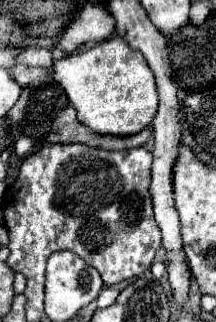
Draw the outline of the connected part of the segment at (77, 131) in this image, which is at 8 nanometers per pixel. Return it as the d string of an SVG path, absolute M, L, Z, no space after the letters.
M62 108L54 118L54 124L46 140L56 142L56 144L80 142L80 144L100 148L100 150L130 150L130 148L144 146L148 136L150 136L150 128L142 130L140 134L132 134L128 138L112 138L112 136L96 134L78 122L74 108Z

